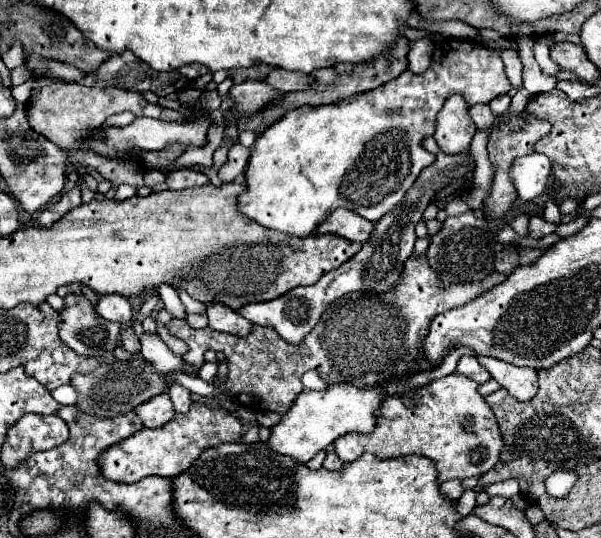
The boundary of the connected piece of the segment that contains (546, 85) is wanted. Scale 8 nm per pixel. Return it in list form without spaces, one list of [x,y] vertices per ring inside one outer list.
[[[517,37],[517,43],[521,47],[521,61],[523,61],[523,85],[531,95],[539,95],[545,91],[551,91],[556,87],[557,78],[545,75],[538,63],[533,59],[533,39],[529,37]]]

